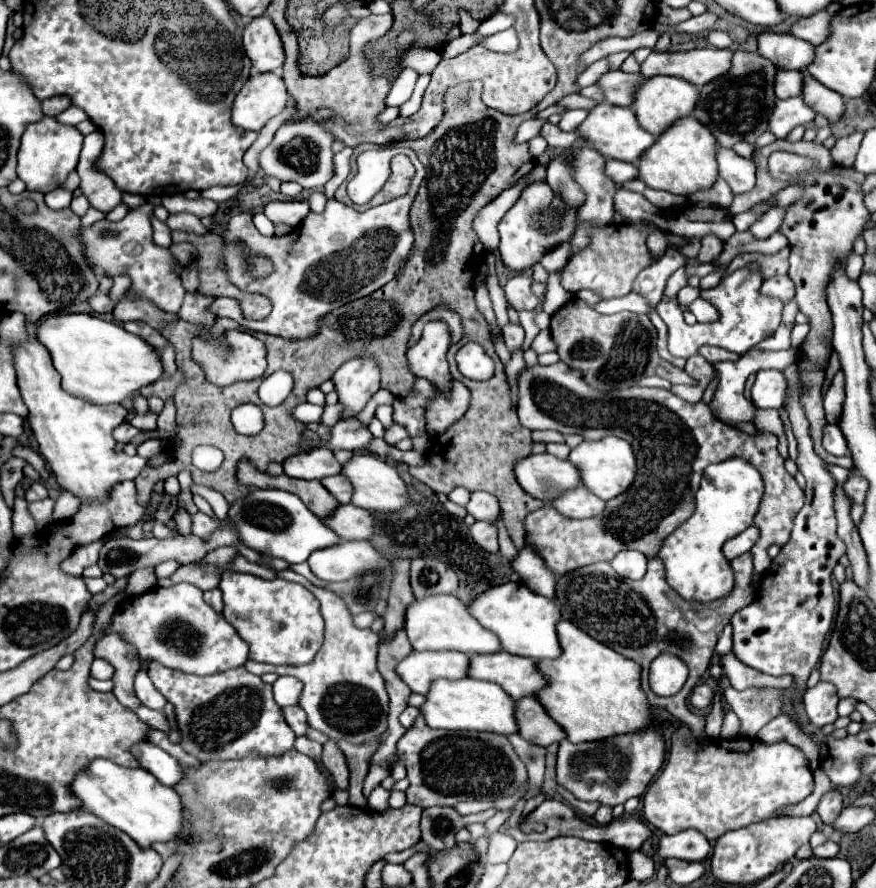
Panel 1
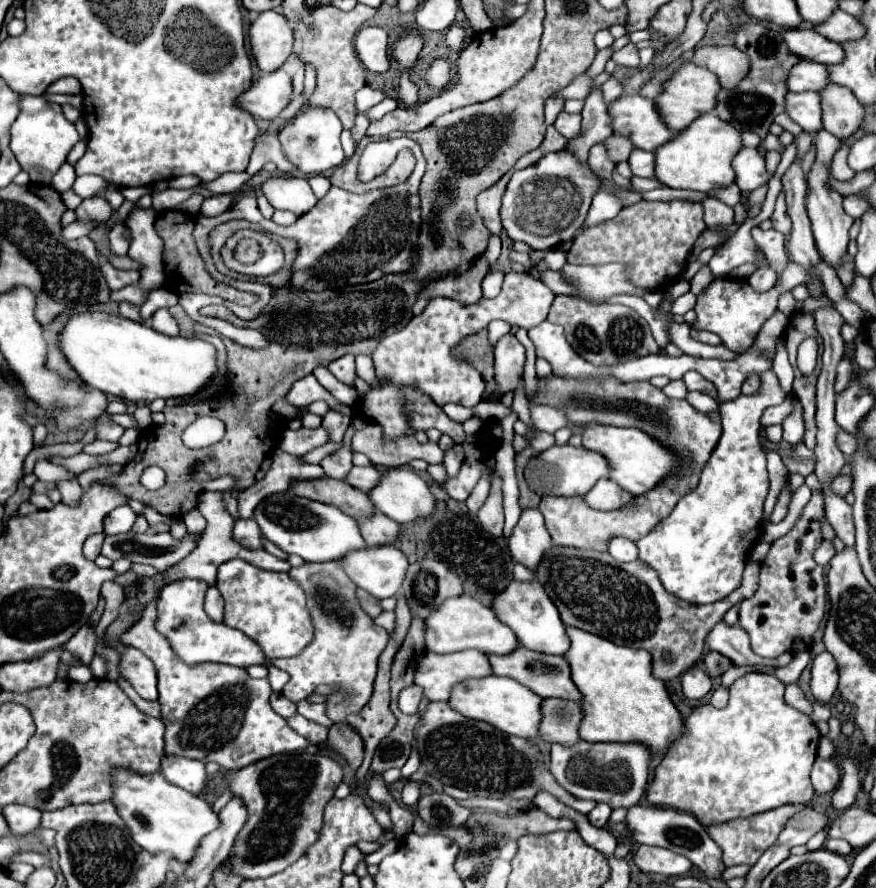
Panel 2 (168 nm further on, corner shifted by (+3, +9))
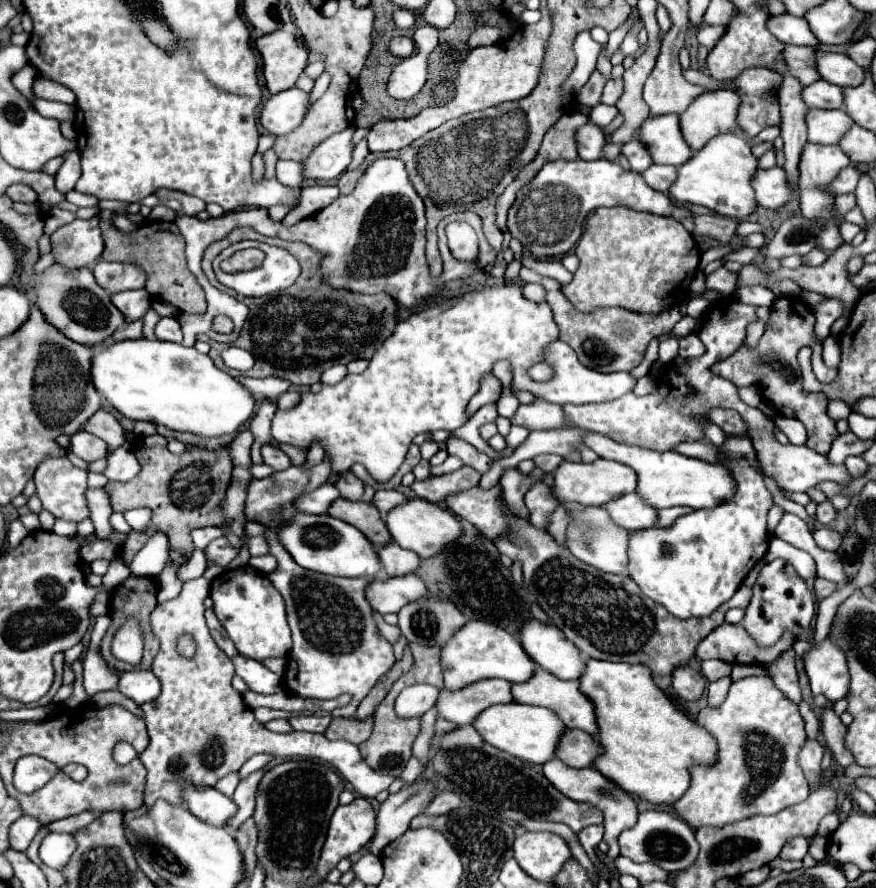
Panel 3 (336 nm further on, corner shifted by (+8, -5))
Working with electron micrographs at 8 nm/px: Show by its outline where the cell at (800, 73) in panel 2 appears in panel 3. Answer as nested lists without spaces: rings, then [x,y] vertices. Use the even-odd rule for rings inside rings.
[[[823,79],[803,87],[801,97],[809,109],[811,107],[817,107],[817,109],[841,109],[843,107],[841,87],[827,83]]]

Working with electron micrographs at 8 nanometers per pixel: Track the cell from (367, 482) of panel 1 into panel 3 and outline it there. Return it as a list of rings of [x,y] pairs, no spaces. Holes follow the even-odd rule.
[[[419,497],[407,499],[401,507],[385,513],[383,519],[385,519],[385,525],[389,527],[393,541],[399,543],[403,549],[415,551],[423,559],[437,555],[445,545],[457,541],[457,537],[461,535],[461,525],[449,511],[441,509],[439,505],[435,505],[431,501],[419,499]]]

